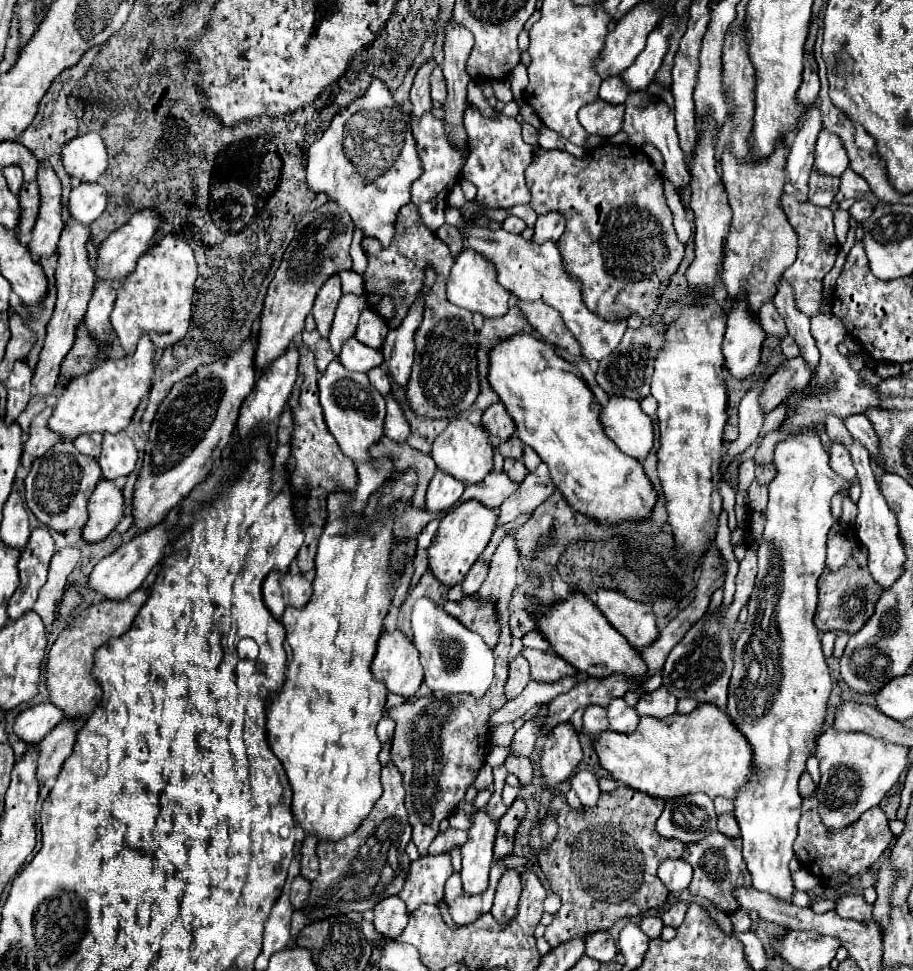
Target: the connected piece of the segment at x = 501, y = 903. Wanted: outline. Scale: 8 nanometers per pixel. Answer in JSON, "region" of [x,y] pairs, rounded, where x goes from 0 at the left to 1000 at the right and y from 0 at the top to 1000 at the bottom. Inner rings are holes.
{"region":[[[555,894],[544,910],[542,919],[542,931],[538,935],[538,941],[547,950],[558,950],[566,941],[566,929],[571,921],[571,900],[562,894]]]}

